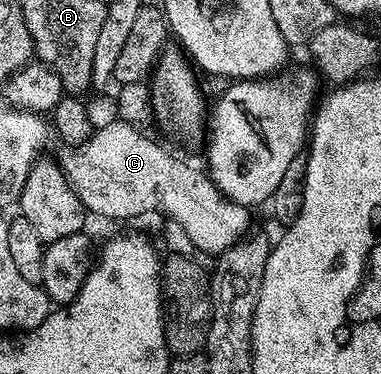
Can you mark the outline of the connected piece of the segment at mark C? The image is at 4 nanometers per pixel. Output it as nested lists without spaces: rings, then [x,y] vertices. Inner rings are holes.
[[[113,119],[113,121],[107,122],[102,129],[101,126],[94,128],[93,134],[90,135],[88,140],[84,141],[81,145],[70,148],[68,151],[65,151],[69,153],[65,153],[62,155],[62,157],[59,157],[59,164],[65,171],[65,178],[69,180],[69,186],[71,186],[75,192],[77,192],[82,205],[85,206],[86,210],[88,210],[92,216],[94,213],[95,216],[106,217],[106,219],[109,221],[125,221],[128,219],[128,217],[141,217],[144,215],[144,213],[166,213],[166,215],[169,216],[170,219],[173,220],[183,232],[185,232],[186,239],[189,240],[195,248],[202,249],[202,251],[205,253],[213,253],[212,255],[220,255],[225,253],[233,246],[235,242],[240,241],[242,237],[246,236],[246,234],[250,232],[250,210],[246,208],[246,206],[235,203],[234,201],[230,201],[228,197],[224,197],[217,189],[217,184],[214,183],[209,177],[208,172],[201,170],[200,173],[195,166],[188,165],[187,162],[180,161],[180,159],[177,157],[172,157],[172,155],[169,154],[159,142],[152,141],[147,134],[140,132],[143,131],[138,128],[138,126],[120,119]]]

